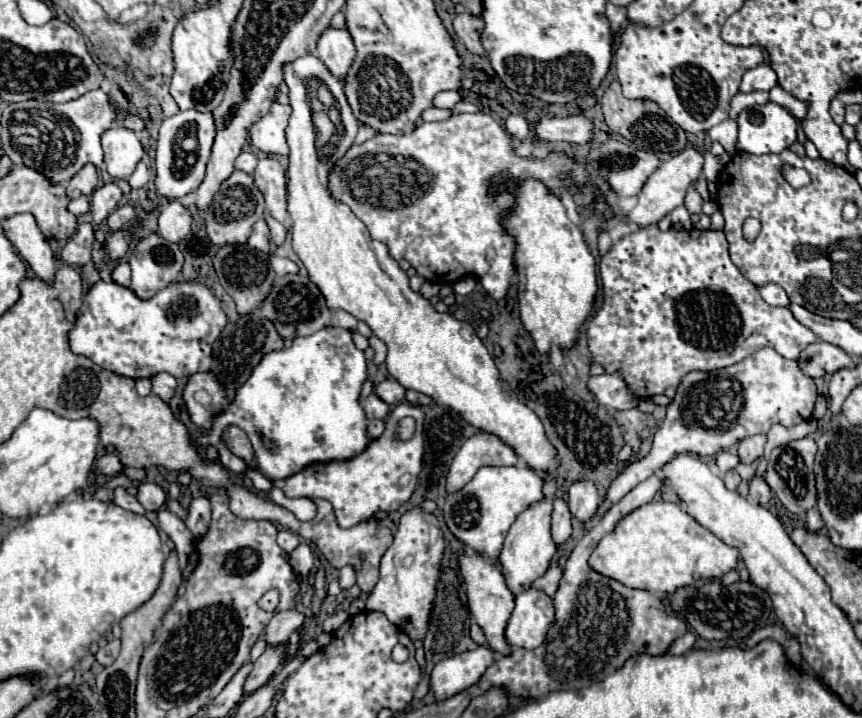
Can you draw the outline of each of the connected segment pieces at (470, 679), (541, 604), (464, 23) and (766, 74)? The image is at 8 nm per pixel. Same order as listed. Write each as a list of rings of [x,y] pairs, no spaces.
[[[478,646],[476,650],[468,650],[462,654],[456,654],[454,658],[446,658],[442,662],[438,662],[430,674],[430,690],[436,694],[438,700],[450,698],[470,686],[474,686],[474,682],[478,682],[478,678],[484,674],[484,670],[494,662],[494,652],[488,646]]]
[[[530,588],[516,596],[516,606],[506,626],[506,640],[514,648],[532,650],[542,644],[542,638],[552,624],[552,598],[546,596],[542,590]]]
[[[470,12],[456,14],[456,18],[454,18],[454,30],[456,30],[458,38],[464,42],[464,46],[472,54],[478,54],[478,56],[484,56],[486,54],[484,48],[482,48],[482,44],[480,44],[482,26],[484,26],[482,16],[474,16]]]
[[[762,62],[754,68],[750,68],[744,76],[742,76],[742,84],[740,90],[742,92],[752,92],[752,90],[770,90],[772,86],[776,86],[776,72],[772,70],[772,66],[768,62]]]

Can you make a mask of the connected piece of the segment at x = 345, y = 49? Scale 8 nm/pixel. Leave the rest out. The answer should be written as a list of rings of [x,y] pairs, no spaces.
[[[328,26],[320,34],[320,40],[318,40],[318,46],[316,46],[316,56],[340,80],[344,80],[346,70],[352,66],[354,54],[356,54],[354,42],[352,42],[352,38],[350,38],[346,28]]]

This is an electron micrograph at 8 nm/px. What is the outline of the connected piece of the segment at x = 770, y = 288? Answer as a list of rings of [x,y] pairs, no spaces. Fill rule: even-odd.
[[[764,284],[764,286],[760,288],[760,294],[762,294],[762,298],[764,298],[768,304],[772,304],[772,306],[788,306],[788,304],[790,304],[786,292],[784,292],[778,284]]]

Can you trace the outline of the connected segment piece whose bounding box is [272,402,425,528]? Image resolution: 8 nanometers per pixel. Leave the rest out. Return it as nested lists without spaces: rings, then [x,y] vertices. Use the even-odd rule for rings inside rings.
[[[402,402],[394,406],[394,410],[386,418],[386,430],[380,438],[372,440],[370,446],[358,454],[356,458],[350,458],[346,462],[320,462],[310,464],[302,472],[272,480],[276,488],[282,488],[288,498],[324,498],[332,504],[336,522],[340,528],[352,528],[358,522],[364,522],[372,518],[376,512],[394,512],[398,510],[408,498],[412,496],[417,483],[418,474],[424,465],[425,428],[424,412],[410,404]],[[406,416],[412,416],[416,420],[416,432],[410,440],[398,440],[396,428],[398,422]]]

